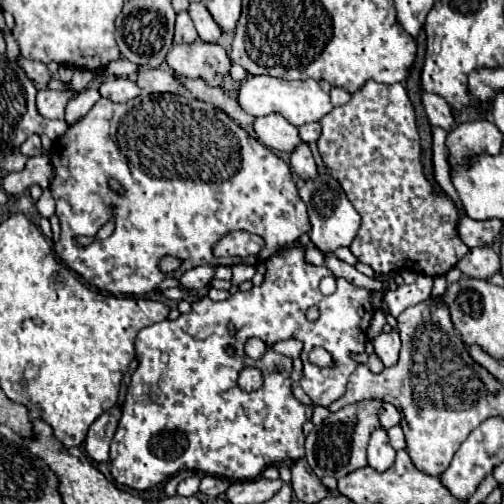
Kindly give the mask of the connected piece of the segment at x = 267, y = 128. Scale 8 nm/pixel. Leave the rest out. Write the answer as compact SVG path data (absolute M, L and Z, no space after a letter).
M278 113L258 117L254 121L254 131L262 145L266 145L268 149L280 151L280 153L292 153L292 149L296 149L296 145L302 143L298 135L298 127L288 123Z

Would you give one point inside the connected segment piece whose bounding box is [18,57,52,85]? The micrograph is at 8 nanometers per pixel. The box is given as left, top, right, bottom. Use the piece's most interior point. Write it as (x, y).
(37, 71)

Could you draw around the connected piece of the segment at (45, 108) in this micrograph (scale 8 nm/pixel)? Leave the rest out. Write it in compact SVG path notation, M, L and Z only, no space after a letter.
M40 89L36 97L38 113L48 119L64 119L64 109L72 97L74 97L74 91L70 89L62 89L62 91Z

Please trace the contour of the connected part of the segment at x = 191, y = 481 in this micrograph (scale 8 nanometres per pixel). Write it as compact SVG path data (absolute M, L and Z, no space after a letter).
M194 475L194 477L186 477L186 479L182 479L182 481L178 483L176 493L178 493L178 495L186 495L186 497L190 497L190 495L196 495L198 487L200 487L200 477L198 477L198 475Z

